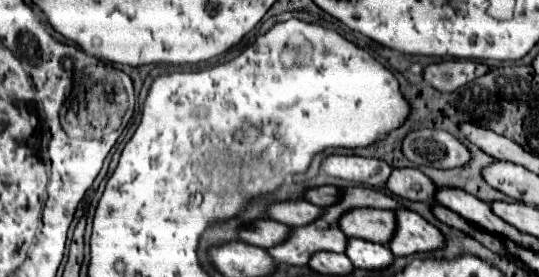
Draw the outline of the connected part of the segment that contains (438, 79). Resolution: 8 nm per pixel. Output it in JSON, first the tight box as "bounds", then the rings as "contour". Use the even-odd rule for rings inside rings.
{"bounds":[424,60,490,92],"contour":[[[450,60],[450,62],[428,66],[424,70],[424,80],[440,92],[452,92],[464,86],[466,82],[480,78],[486,72],[490,72],[490,66],[486,64],[472,62],[472,60]]]}

